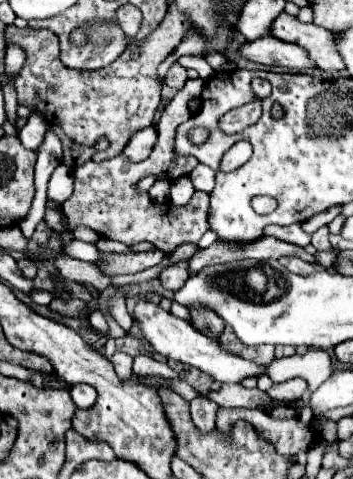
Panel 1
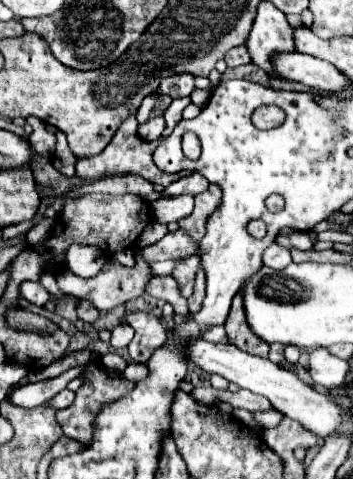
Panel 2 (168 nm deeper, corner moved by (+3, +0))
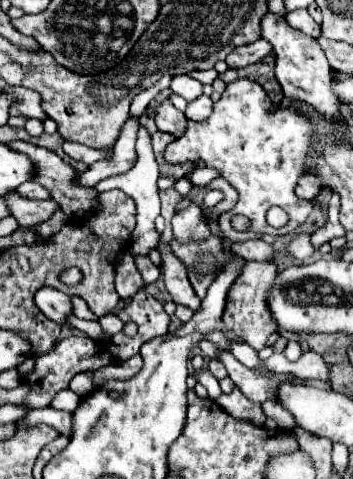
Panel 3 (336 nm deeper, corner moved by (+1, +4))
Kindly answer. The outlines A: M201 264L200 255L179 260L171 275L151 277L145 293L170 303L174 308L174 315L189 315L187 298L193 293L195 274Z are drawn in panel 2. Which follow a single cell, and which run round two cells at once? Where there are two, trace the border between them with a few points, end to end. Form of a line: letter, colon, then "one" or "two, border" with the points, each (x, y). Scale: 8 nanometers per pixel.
A: two, border (171, 275), (177, 284), (179, 292), (186, 298)

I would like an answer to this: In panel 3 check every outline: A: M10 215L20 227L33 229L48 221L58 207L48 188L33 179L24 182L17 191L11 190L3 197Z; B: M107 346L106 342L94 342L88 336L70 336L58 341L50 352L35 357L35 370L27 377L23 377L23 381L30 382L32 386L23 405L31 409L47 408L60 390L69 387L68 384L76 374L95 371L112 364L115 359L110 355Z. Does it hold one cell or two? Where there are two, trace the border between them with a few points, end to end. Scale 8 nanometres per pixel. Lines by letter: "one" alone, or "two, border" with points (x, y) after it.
A: two, border (16, 192), (32, 198), (51, 199)
B: one

